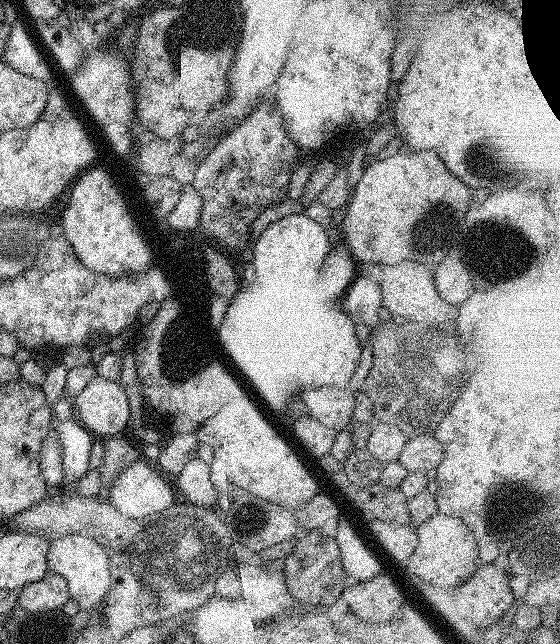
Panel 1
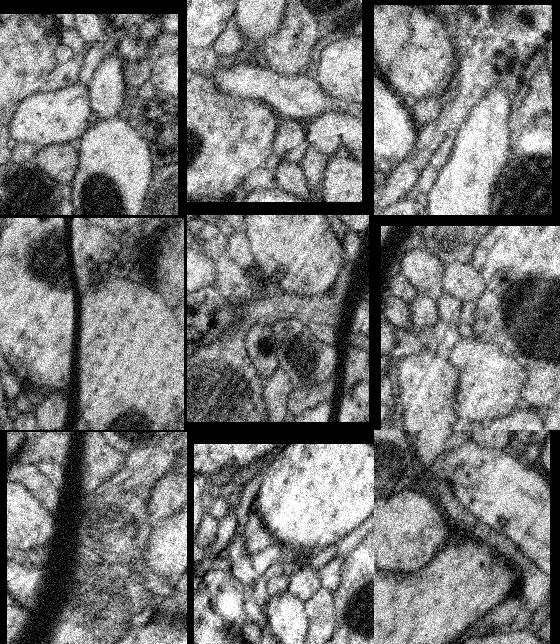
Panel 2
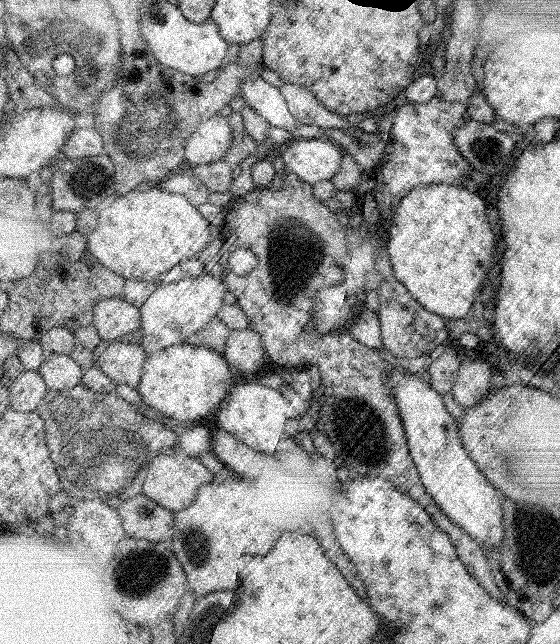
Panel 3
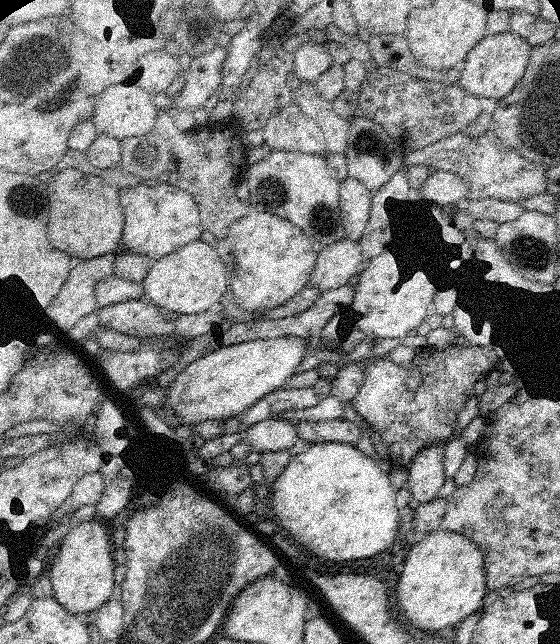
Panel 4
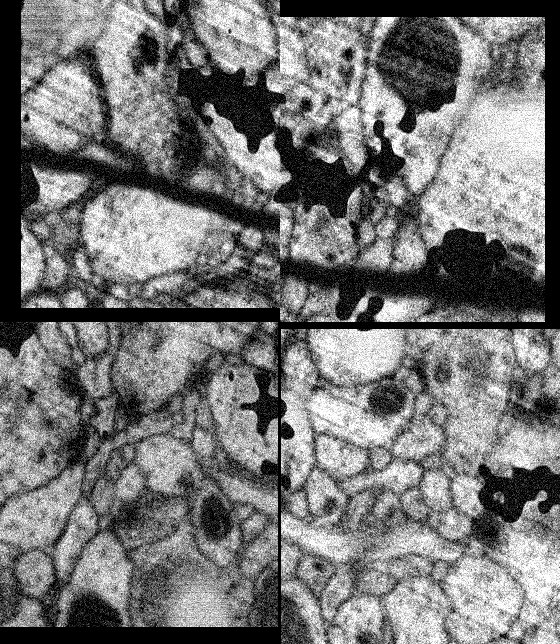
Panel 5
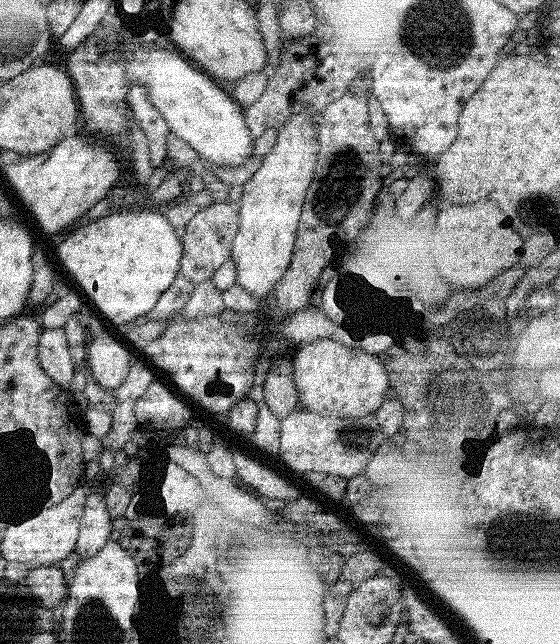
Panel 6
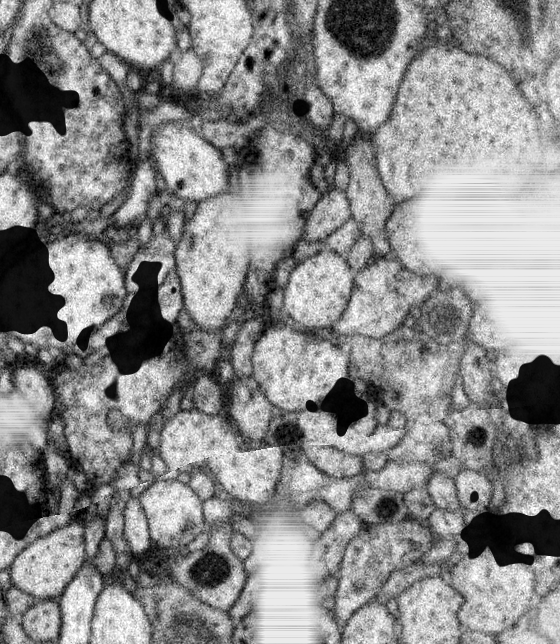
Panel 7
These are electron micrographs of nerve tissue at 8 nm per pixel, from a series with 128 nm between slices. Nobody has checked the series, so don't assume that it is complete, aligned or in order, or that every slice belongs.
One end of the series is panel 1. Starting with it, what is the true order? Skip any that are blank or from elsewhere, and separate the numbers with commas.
1, 3, 2, 6, 5, 7, 4

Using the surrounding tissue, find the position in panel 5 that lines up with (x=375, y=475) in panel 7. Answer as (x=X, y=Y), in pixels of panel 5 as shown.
(x=377, y=472)

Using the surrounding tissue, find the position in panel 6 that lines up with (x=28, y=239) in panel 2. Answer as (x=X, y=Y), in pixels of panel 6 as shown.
(x=410, y=13)

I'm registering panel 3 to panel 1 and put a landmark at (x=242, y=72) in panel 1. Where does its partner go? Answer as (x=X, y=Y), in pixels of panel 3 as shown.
(x=450, y=462)

